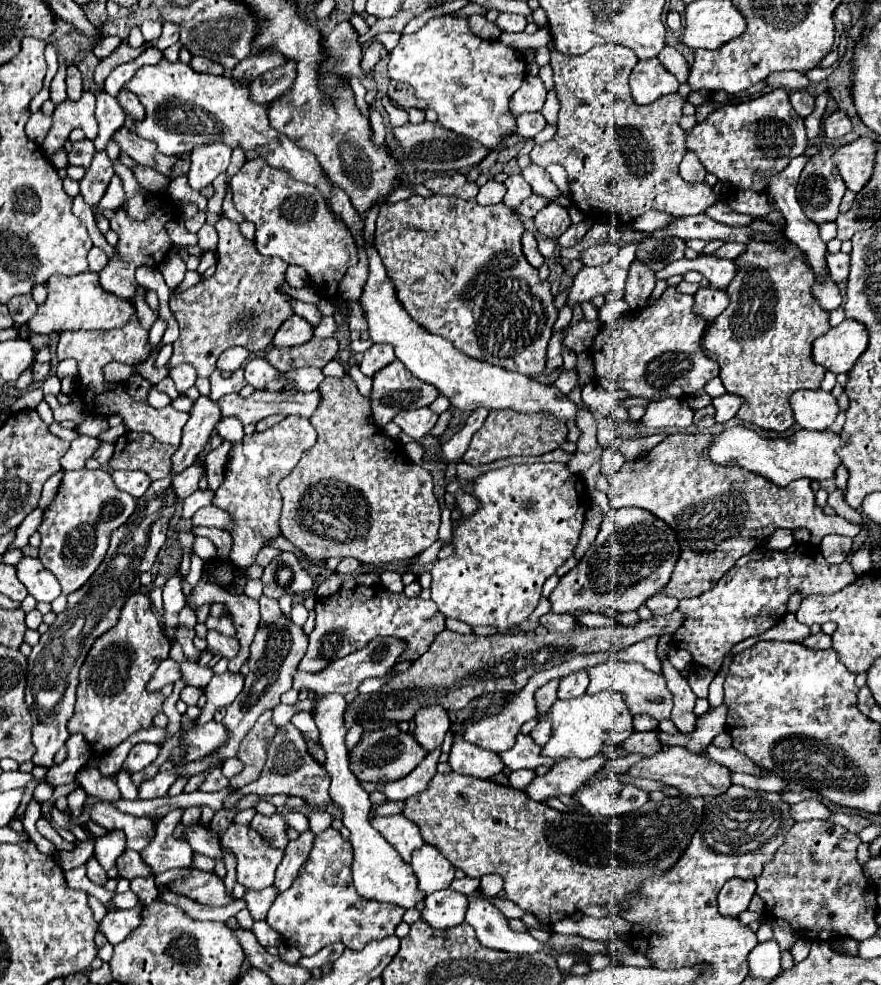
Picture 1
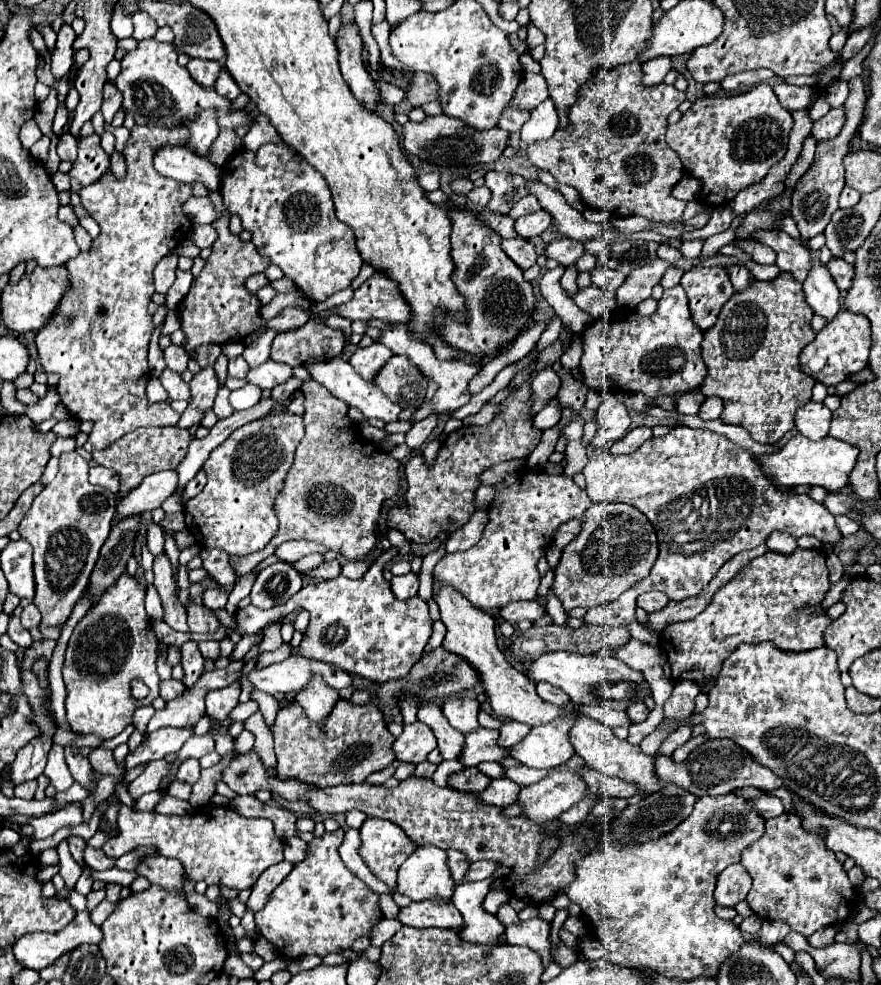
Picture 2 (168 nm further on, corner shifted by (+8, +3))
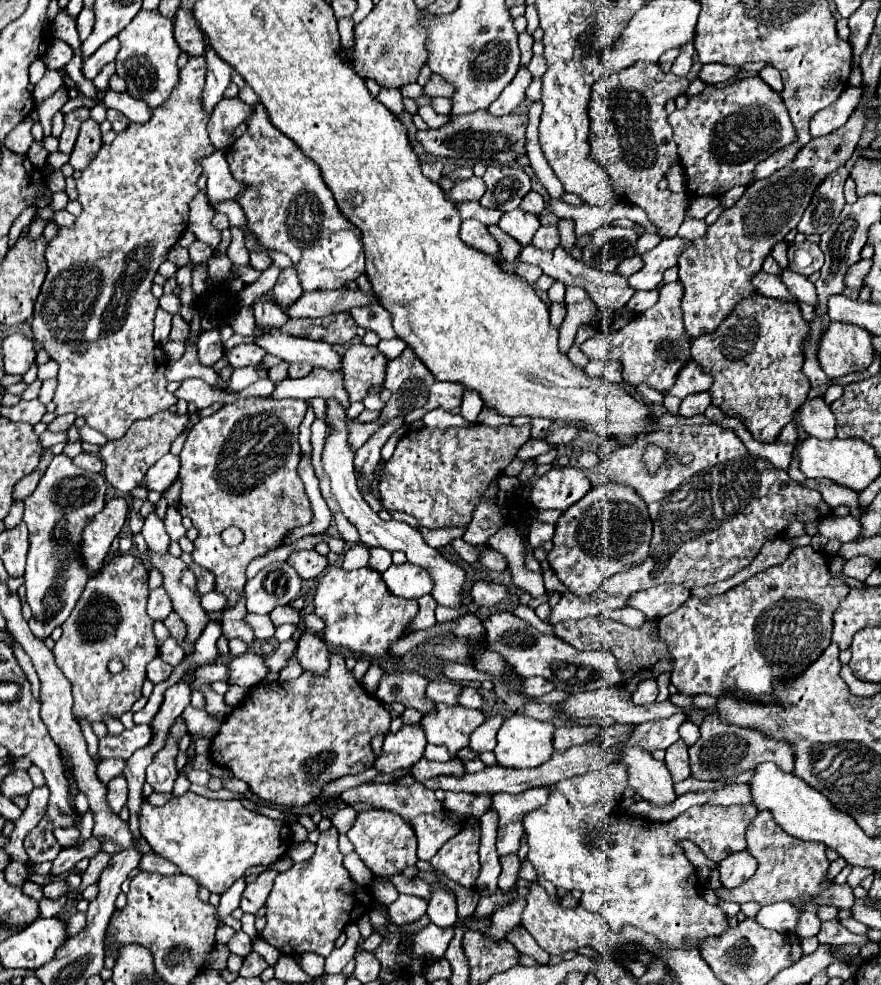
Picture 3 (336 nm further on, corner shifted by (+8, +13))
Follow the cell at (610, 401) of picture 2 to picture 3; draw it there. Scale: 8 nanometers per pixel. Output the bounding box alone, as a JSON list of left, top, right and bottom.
[603,360,623,382]

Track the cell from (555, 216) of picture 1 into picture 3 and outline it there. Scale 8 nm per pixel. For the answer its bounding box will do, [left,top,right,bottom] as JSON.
[497,210,541,246]

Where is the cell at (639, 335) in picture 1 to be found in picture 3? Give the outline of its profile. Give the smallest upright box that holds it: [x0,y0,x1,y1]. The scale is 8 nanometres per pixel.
[581,282,691,392]

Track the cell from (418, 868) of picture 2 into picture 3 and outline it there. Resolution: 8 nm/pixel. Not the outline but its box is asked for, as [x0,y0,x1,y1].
[427,888,457,930]

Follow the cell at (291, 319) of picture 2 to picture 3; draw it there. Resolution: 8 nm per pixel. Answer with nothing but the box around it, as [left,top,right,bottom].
[273,266,303,308]

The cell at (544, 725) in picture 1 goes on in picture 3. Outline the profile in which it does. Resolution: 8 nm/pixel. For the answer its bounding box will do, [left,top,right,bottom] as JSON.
[469,716,503,754]

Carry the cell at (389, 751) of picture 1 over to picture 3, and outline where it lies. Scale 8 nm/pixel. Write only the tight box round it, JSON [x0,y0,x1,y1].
[209,654,391,808]

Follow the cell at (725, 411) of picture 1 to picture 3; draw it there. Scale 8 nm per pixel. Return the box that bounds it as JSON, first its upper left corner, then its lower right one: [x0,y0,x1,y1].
[679,392,711,416]

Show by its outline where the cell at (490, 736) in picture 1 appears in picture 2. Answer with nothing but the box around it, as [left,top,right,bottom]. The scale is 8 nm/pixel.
[441,698,479,734]

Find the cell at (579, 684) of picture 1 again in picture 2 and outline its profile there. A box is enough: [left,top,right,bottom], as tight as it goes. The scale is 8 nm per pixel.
[537,682,569,706]

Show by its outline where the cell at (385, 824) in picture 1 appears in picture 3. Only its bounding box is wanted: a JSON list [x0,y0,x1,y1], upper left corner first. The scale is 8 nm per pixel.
[347,810,417,876]

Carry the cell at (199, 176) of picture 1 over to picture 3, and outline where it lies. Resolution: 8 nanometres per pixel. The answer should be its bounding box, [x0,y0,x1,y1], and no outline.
[203,46,233,112]

